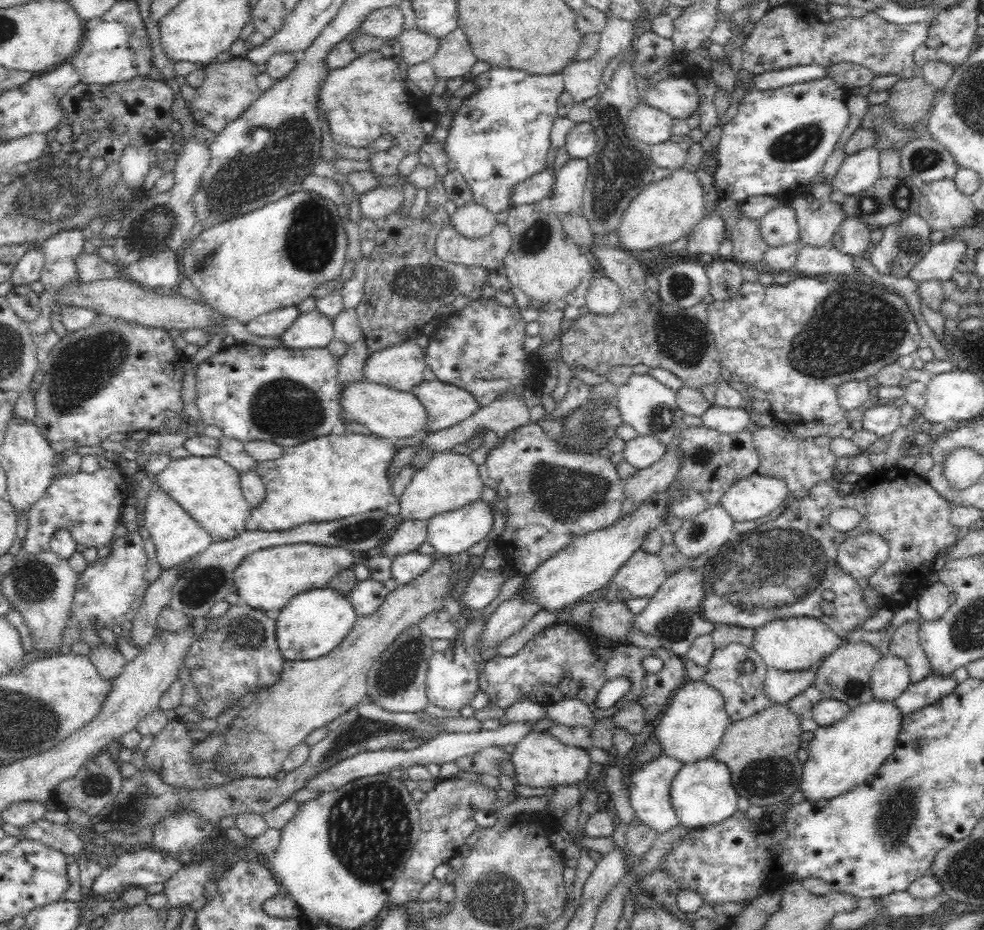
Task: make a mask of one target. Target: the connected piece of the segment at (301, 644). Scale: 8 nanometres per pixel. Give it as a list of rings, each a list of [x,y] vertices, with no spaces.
[[[329,585],[297,594],[280,611],[276,621],[276,640],[280,653],[288,661],[320,658],[335,650],[350,633],[358,616],[347,596]]]

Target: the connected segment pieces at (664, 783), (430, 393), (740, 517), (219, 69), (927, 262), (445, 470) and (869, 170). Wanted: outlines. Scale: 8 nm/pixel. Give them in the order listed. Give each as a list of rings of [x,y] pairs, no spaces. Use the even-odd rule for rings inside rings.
[[[661,755],[659,758],[645,763],[630,776],[629,797],[635,818],[646,826],[653,828],[658,834],[662,834],[666,830],[672,830],[674,826],[679,824],[678,815],[675,813],[670,800],[669,788],[672,779],[678,774],[678,770],[681,770],[682,766],[684,766],[682,762]]]
[[[438,379],[424,380],[410,391],[428,411],[427,428],[421,431],[425,435],[455,426],[480,408],[476,397],[470,391]]]
[[[756,472],[736,481],[719,504],[735,521],[746,522],[761,516],[773,516],[789,500],[789,490],[783,480],[760,476]]]
[[[234,57],[228,62],[217,60],[201,66],[205,79],[197,86],[195,97],[189,102],[189,107],[197,124],[202,124],[216,135],[232,120],[240,118],[246,108],[263,93],[257,85],[257,65],[248,59]]]
[[[963,240],[938,242],[908,271],[907,277],[918,284],[928,280],[946,281],[964,260],[966,249]]]
[[[451,450],[435,452],[434,456],[414,473],[411,483],[400,494],[399,515],[403,519],[428,521],[435,514],[451,511],[478,500],[484,486],[478,468],[466,454]]]
[[[873,147],[848,155],[833,178],[834,190],[850,197],[873,186],[881,178],[879,156]]]

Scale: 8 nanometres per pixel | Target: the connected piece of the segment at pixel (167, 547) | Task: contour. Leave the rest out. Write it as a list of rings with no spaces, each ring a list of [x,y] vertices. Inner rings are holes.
[[[159,486],[147,494],[145,505],[145,527],[155,544],[155,555],[162,569],[190,560],[195,554],[206,550],[213,538],[170,495]]]

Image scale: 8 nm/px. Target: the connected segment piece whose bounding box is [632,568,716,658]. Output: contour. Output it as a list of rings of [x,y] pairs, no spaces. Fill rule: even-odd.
[[[682,568],[672,576],[666,577],[654,596],[649,598],[644,610],[634,615],[632,628],[656,636],[661,648],[671,651],[680,658],[685,658],[698,636],[710,634],[716,628],[702,617],[701,602],[704,597],[703,574],[700,569]]]

